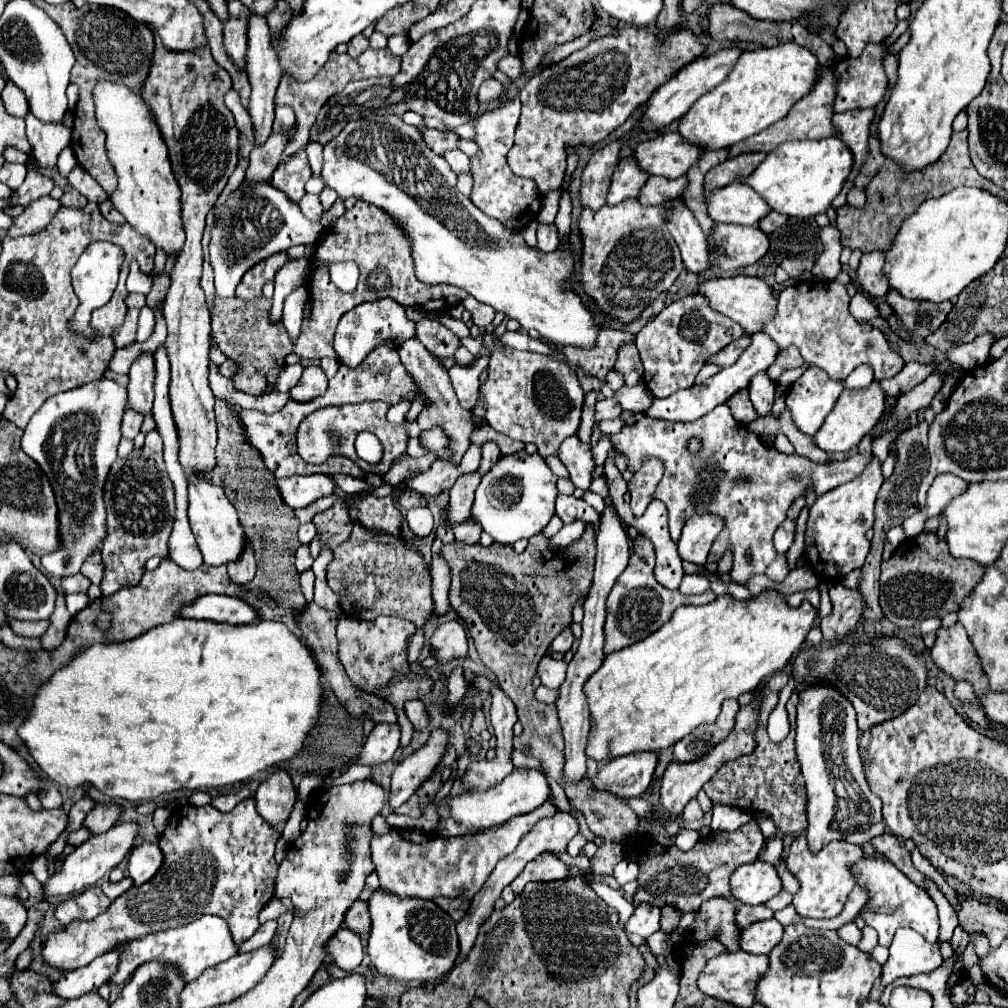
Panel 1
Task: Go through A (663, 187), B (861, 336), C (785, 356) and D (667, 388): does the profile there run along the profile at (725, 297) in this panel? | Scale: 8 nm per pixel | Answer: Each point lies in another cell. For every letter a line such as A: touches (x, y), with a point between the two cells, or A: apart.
A: apart
B: touches (772, 317)
C: apart
D: touches (720, 312)

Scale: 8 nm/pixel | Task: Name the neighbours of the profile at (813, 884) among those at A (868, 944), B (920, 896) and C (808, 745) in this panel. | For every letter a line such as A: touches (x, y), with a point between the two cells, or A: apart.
A: apart
B: touches (851, 872)
C: touches (822, 847)

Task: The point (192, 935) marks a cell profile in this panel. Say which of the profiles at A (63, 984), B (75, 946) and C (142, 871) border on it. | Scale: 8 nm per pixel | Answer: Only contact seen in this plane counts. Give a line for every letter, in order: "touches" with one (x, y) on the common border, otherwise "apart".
A: touches (117, 964)
B: touches (184, 925)
C: apart

